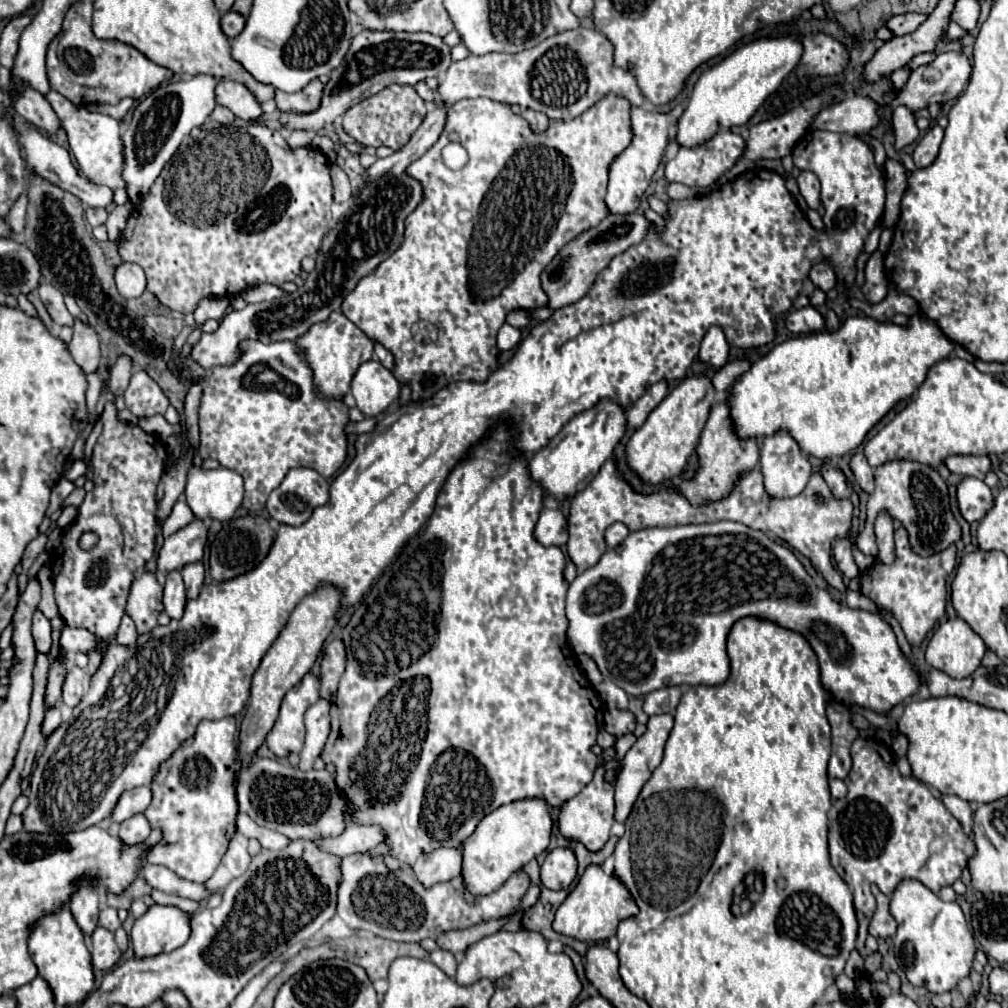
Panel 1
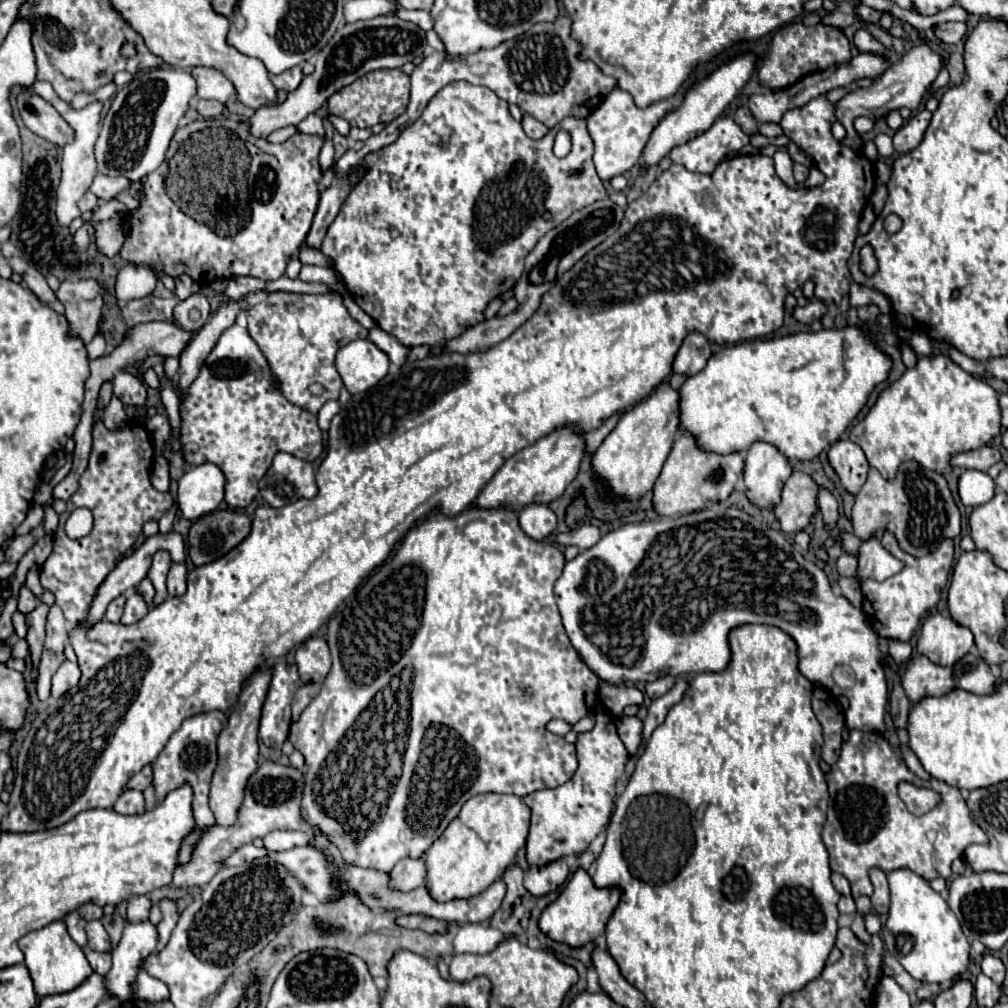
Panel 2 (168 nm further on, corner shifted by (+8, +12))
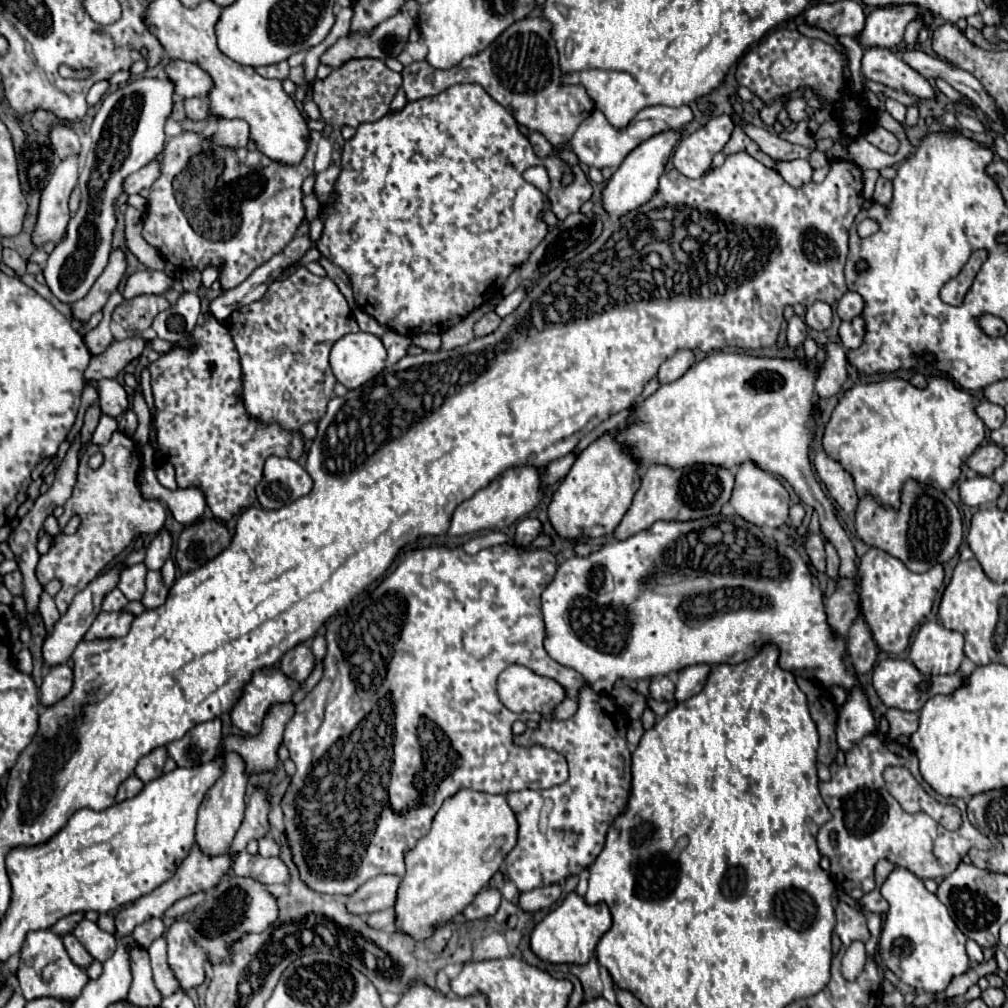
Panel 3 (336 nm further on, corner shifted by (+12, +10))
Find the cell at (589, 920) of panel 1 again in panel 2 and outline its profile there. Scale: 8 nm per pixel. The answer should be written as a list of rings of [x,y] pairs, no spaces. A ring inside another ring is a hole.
[[[579,869],[569,883],[565,885],[565,889],[561,891],[561,895],[547,905],[547,909],[543,911],[541,919],[539,919],[539,929],[553,941],[565,943],[569,947],[583,947],[591,941],[595,941],[603,931],[605,925],[609,921],[609,917],[613,915],[617,903],[619,903],[619,889],[609,887],[609,889],[597,889],[589,877],[587,871]]]

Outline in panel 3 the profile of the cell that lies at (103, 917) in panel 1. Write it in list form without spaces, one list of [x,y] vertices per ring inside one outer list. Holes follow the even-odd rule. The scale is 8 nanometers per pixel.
[[[77,911],[77,913],[71,913],[71,915],[67,915],[67,917],[63,917],[63,919],[59,919],[51,929],[57,933],[57,935],[65,935],[65,933],[71,933],[73,929],[75,929],[75,925],[83,919],[83,911]]]

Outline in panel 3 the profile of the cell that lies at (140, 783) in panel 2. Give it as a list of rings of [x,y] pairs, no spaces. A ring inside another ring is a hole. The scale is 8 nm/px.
[[[159,747],[155,751],[151,751],[147,757],[143,757],[139,763],[137,763],[137,769],[135,769],[135,775],[147,783],[147,781],[153,781],[155,777],[161,775],[163,771],[163,763],[167,759],[167,753],[165,753],[165,747]]]

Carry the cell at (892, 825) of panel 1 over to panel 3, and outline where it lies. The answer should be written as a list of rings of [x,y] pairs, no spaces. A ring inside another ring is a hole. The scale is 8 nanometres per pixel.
[[[867,735],[845,753],[845,765],[831,765],[831,781],[819,785],[821,797],[827,803],[833,819],[819,829],[817,845],[821,855],[829,857],[833,877],[847,889],[857,887],[863,893],[873,891],[873,867],[879,859],[887,859],[893,865],[899,865],[921,879],[941,879],[957,869],[959,861],[967,855],[971,847],[993,847],[991,841],[985,835],[977,835],[979,831],[967,821],[963,799],[957,799],[957,807],[963,813],[963,825],[961,829],[951,833],[925,813],[905,813],[895,801],[895,797],[891,797],[885,789],[883,771],[893,765],[907,767],[917,781],[923,781],[917,757],[907,745],[889,741],[881,735]],[[831,833],[837,835],[835,841],[831,839]]]

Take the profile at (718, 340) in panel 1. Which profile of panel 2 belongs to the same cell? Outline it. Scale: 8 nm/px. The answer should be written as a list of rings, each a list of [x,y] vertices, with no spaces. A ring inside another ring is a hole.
[[[691,333],[691,335],[687,335],[687,339],[683,341],[683,345],[679,347],[679,351],[675,355],[673,373],[691,377],[707,365],[709,357],[711,357],[711,343],[707,339],[703,339],[703,335]]]

